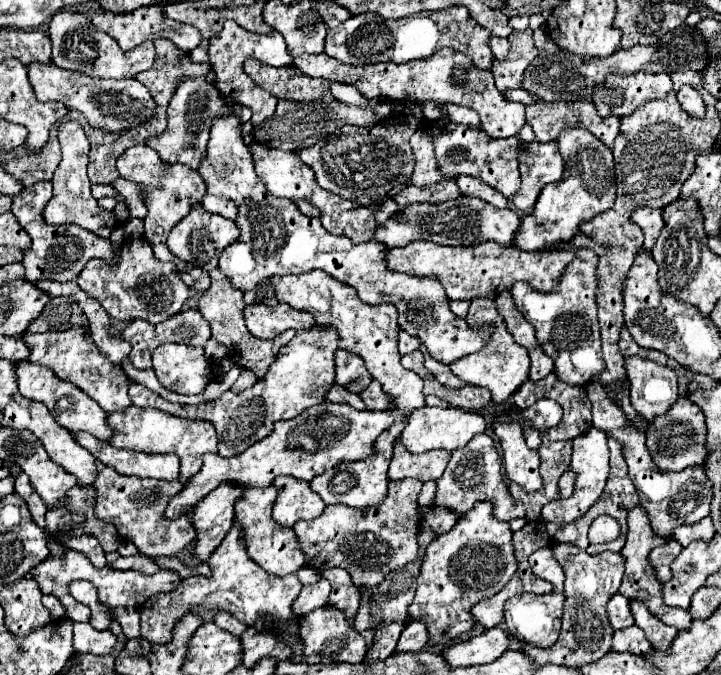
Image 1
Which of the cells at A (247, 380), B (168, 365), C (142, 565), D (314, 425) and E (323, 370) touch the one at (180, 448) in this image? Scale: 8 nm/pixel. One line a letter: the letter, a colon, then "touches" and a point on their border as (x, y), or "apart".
A: apart
B: apart
C: apart
D: touches (201, 465)
E: touches (184, 419)

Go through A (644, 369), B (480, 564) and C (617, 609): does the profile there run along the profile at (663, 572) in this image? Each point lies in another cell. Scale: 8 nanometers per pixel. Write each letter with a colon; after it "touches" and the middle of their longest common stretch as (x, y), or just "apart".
A: apart
B: apart
C: apart

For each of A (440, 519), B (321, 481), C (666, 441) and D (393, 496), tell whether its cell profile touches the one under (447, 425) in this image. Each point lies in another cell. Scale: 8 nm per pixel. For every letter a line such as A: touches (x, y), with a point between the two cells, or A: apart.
A: apart
B: touches (401, 430)
C: apart
D: apart

